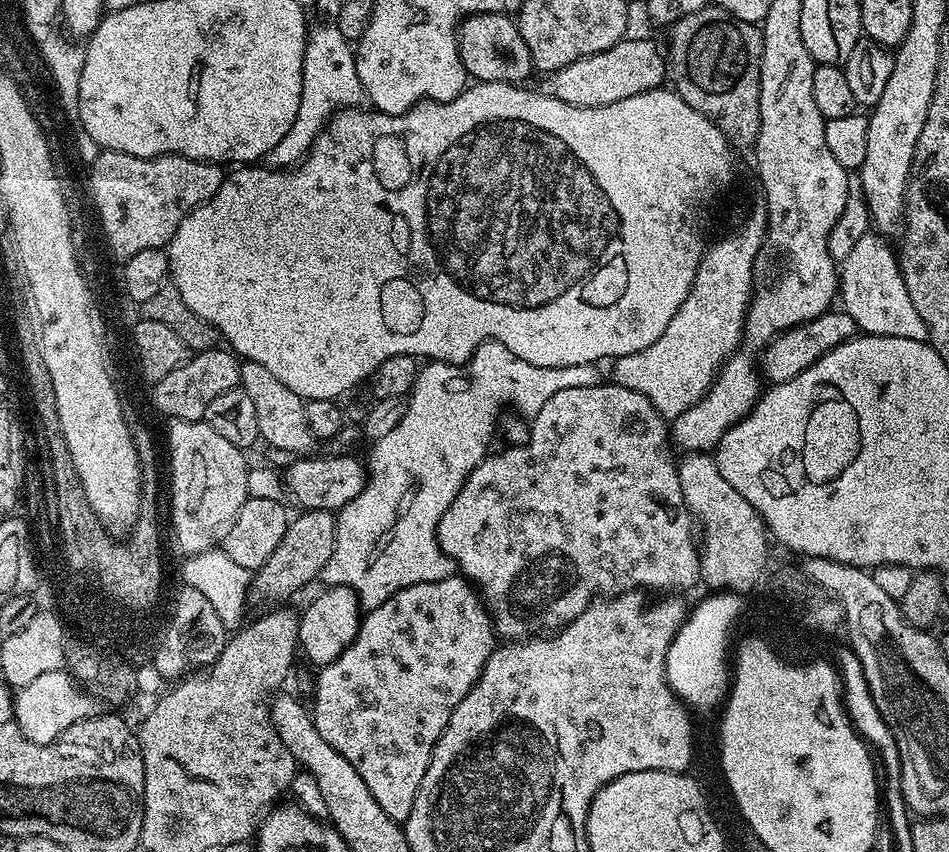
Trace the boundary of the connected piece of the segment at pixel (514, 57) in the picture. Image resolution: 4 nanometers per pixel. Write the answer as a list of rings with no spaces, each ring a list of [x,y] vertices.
[[[479,12],[467,16],[460,23],[456,45],[464,71],[473,81],[482,84],[502,82],[523,85],[527,81],[524,79],[530,74],[533,75],[530,48],[522,39],[519,23],[511,15],[502,12]]]

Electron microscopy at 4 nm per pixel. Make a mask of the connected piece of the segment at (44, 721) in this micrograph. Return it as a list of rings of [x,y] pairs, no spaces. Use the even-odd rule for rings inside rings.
[[[64,670],[41,674],[34,678],[34,682],[18,689],[14,699],[16,702],[14,723],[20,727],[24,737],[35,744],[57,743],[75,724],[81,720],[91,720],[98,712],[97,697],[81,687]]]

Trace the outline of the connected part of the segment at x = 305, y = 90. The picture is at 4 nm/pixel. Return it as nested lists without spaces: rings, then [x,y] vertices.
[[[321,23],[321,28],[316,28],[307,33],[304,41],[304,57],[302,58],[302,102],[298,102],[298,118],[294,118],[294,126],[286,130],[286,138],[274,146],[274,150],[268,153],[266,160],[272,166],[295,166],[307,156],[316,140],[316,133],[324,129],[325,124],[331,118],[334,110],[351,108],[365,103],[364,87],[358,78],[356,69],[356,54],[353,45],[336,28],[335,23]]]

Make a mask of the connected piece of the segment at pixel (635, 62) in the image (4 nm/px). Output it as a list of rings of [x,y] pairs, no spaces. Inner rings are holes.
[[[619,40],[614,46],[586,58],[570,62],[570,66],[559,68],[547,77],[546,91],[570,106],[601,108],[610,102],[622,102],[634,94],[649,92],[661,87],[666,80],[666,56],[652,40]]]

